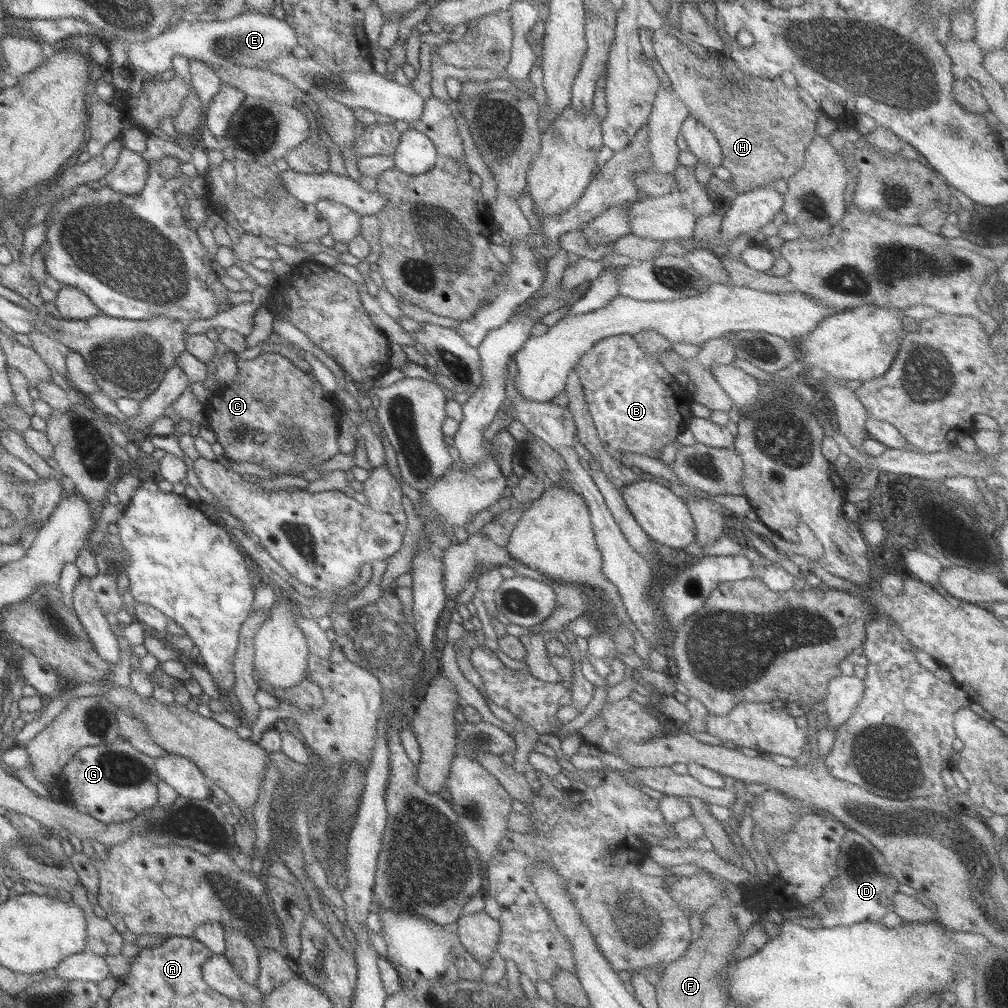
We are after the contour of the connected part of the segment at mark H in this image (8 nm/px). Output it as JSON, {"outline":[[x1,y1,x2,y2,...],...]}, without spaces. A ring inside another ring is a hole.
{"outline":[[651,29,649,36,655,59,671,83,674,95,685,105,689,116,714,134,722,154,720,165,729,171,730,184,737,194,771,186,777,178,786,181,800,169,805,147,815,136,816,113,805,106,795,89,784,86,779,77,755,79,745,76,730,57,726,58,713,49,706,49,706,58,701,59,687,49,677,33,669,29]]}

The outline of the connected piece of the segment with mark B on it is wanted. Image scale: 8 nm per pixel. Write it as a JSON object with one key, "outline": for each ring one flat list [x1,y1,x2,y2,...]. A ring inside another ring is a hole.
{"outline":[[618,335,611,336,602,340,597,341,595,345,587,353,584,353,577,365,574,367,579,384,582,388,582,393,586,402,587,411,589,417,592,420,592,424,595,428,596,435,602,442,603,448,612,456,614,459,620,460,621,455,633,454,633,455,643,455,650,456,653,458,659,458,661,448,663,446,675,442,675,436,685,432,687,430,687,424,691,418,691,413,689,413,689,406,694,404,691,399,691,395,687,393,687,389,679,387,675,382,671,374,669,374,666,369,656,360,647,357,647,354,643,353,643,350,639,349,639,344,635,343,635,340,631,335]]}

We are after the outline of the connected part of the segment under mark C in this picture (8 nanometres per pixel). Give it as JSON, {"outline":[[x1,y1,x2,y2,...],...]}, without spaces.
{"outline":[[261,352,258,356,255,356,255,358,251,358,251,360,238,359,236,360,236,367,237,374,234,376,232,384,225,389,215,391,214,395,207,402,202,403,206,425,211,432,213,432,213,435,215,435,216,442,222,446,224,457,227,458,227,460,232,460,233,462,253,462,253,464,257,464,257,466,261,468,277,472,275,476,281,474,283,474,283,476,295,476,298,472,305,472,311,468,317,468,318,464,321,464,321,462,339,452,336,439,339,430,338,417,340,410,333,400,333,394,321,389,321,385,317,383,311,371,301,371,299,368,293,366,289,360,283,358,283,356,279,354,269,354,269,352]]}

